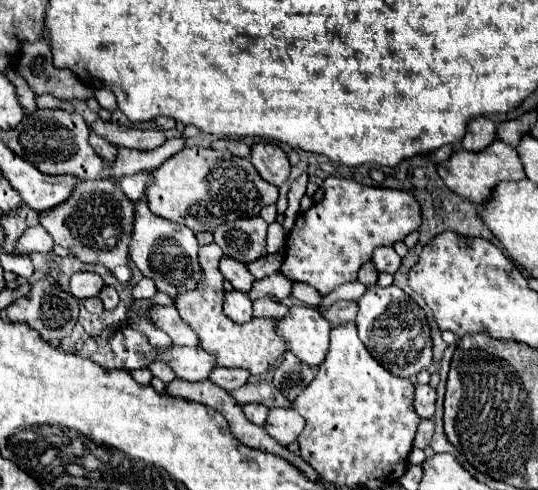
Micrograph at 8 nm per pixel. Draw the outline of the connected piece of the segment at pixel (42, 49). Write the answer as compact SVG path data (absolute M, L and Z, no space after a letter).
M45 40L21 48L21 60L17 60L17 72L27 80L29 88L37 96L51 94L59 100L93 98L93 90L85 88L81 80L77 80L77 76L71 76L69 70L53 68L49 44Z

